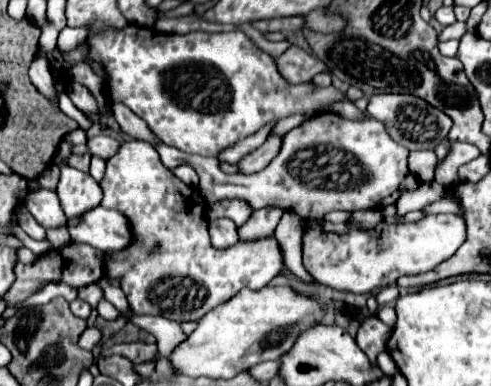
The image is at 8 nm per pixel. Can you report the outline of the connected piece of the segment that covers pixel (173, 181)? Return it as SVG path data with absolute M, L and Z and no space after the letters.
M144 141L122 143L120 151L106 161L106 175L100 185L104 191L104 199L100 205L120 211L132 223L130 229L134 231L134 243L130 243L126 251L106 251L106 277L120 281L130 311L136 315L164 315L174 321L198 321L202 315L206 315L206 311L218 307L218 303L226 303L226 299L232 299L240 289L266 287L284 269L282 249L276 237L238 241L238 245L232 245L228 249L212 247L208 237L206 201L202 199L200 191L196 189L194 201L194 189L174 177L174 173L162 165L154 147Z

